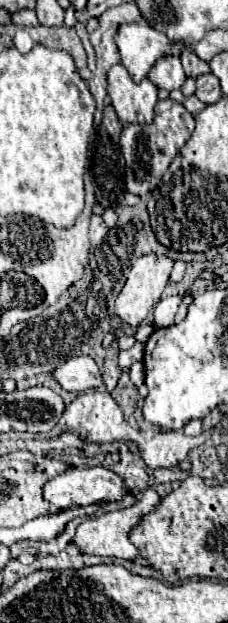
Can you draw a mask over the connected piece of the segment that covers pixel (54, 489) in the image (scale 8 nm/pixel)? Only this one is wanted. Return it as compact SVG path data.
M68 468L44 484L44 498L56 510L120 500L126 494L122 478L108 468Z

